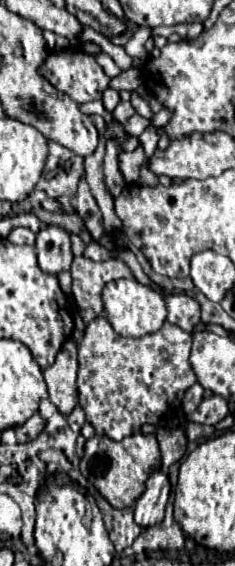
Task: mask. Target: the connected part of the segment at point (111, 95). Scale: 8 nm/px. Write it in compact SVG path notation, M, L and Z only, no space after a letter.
M105 89L105 91L103 91L103 105L105 105L105 109L107 109L109 113L117 107L119 101L121 101L121 97L119 97L119 93L117 93L115 89Z

